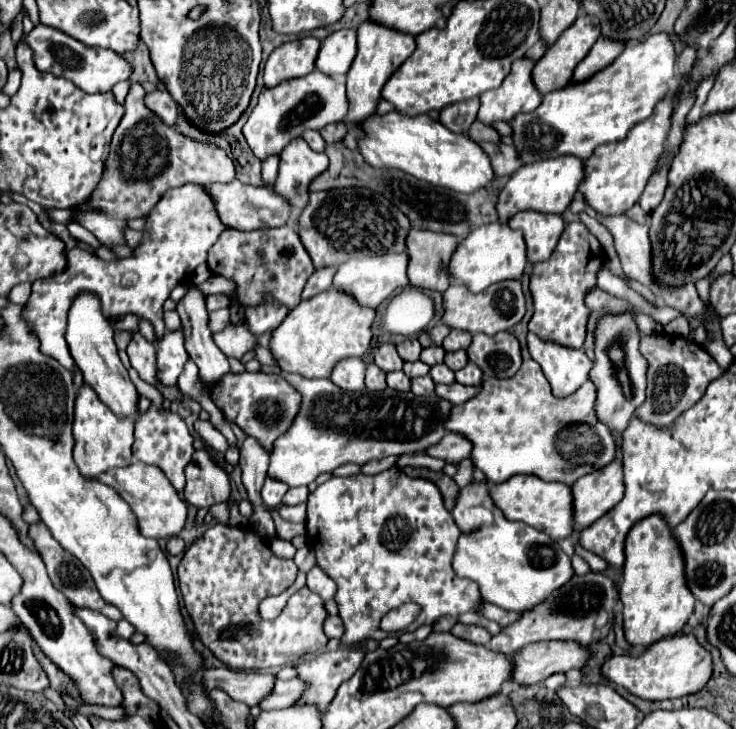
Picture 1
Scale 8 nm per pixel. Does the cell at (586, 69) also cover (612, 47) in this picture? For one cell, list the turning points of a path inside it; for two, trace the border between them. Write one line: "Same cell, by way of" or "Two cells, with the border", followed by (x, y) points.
Same cell, by way of (594, 53)

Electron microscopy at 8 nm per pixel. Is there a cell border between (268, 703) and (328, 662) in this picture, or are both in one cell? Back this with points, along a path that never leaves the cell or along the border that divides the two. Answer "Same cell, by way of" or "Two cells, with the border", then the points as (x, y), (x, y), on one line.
Two cells, with the border (296, 677), (299, 678), (305, 684), (304, 693), (301, 695), (301, 698), (296, 702), (296, 705)

